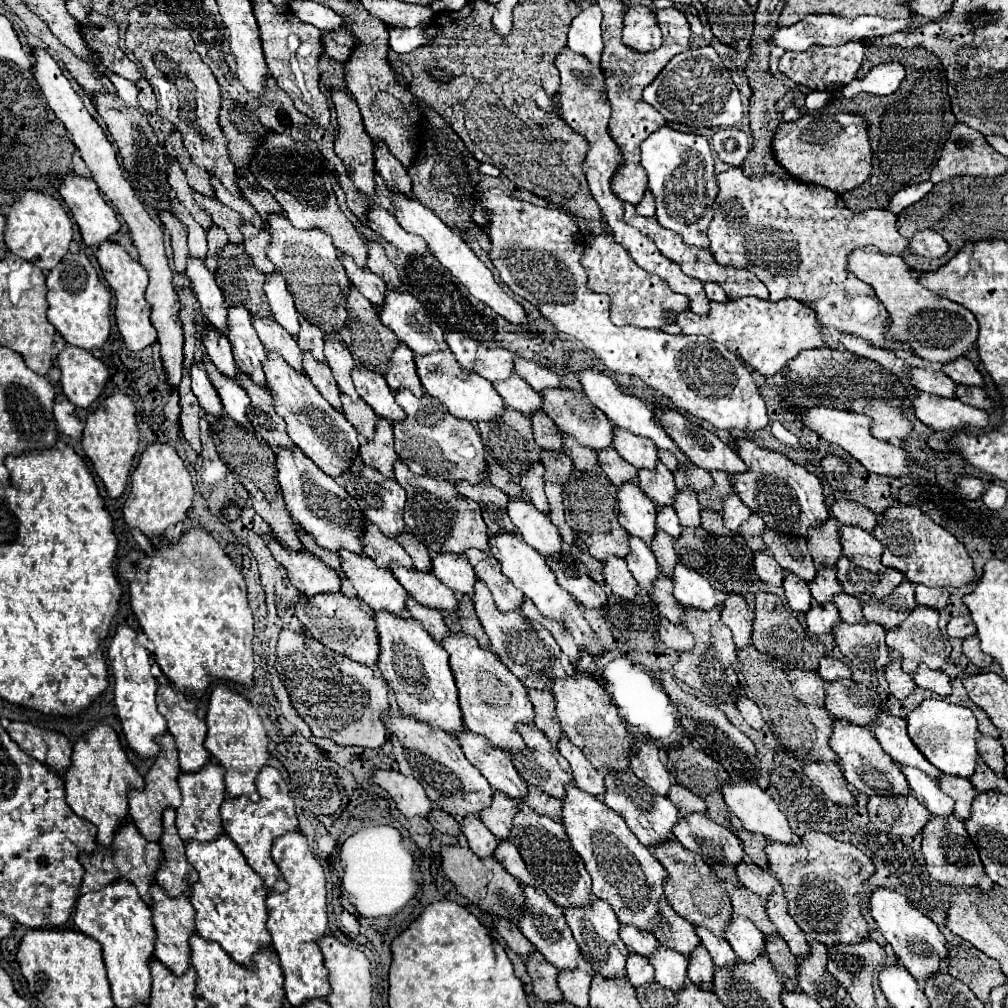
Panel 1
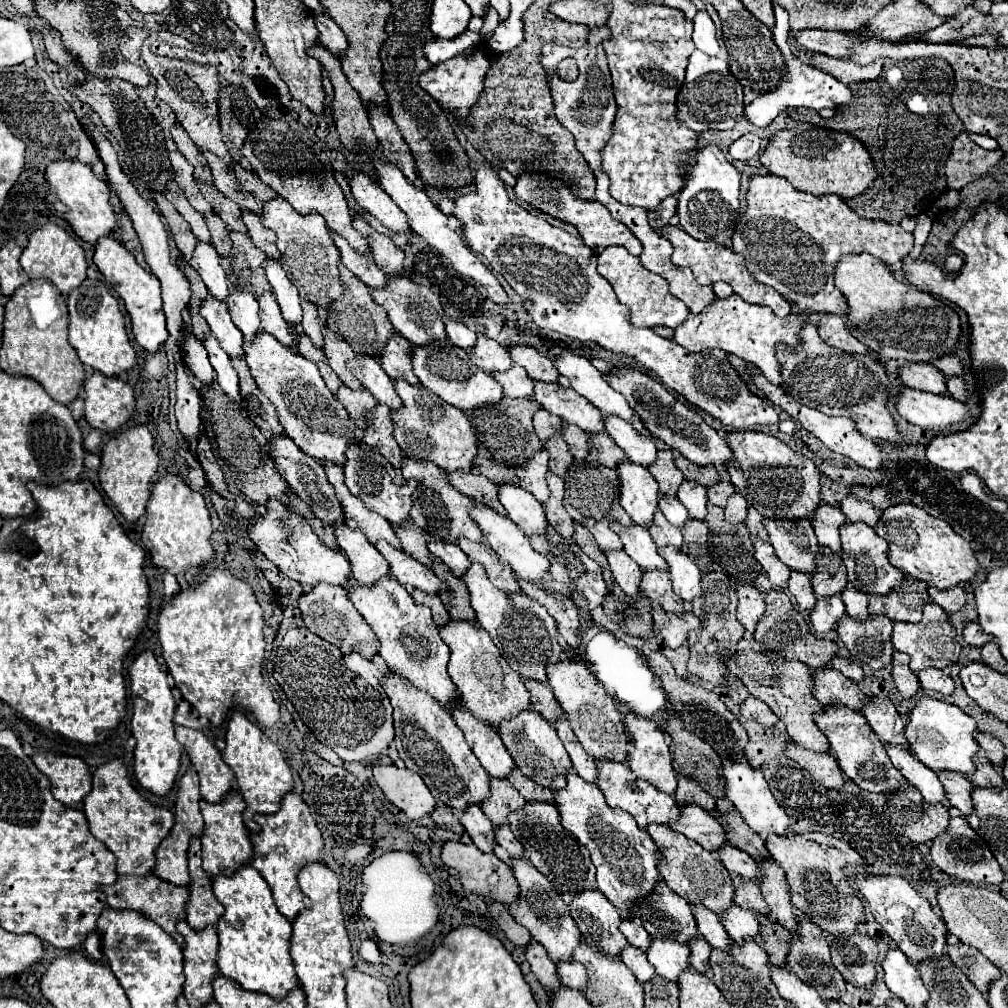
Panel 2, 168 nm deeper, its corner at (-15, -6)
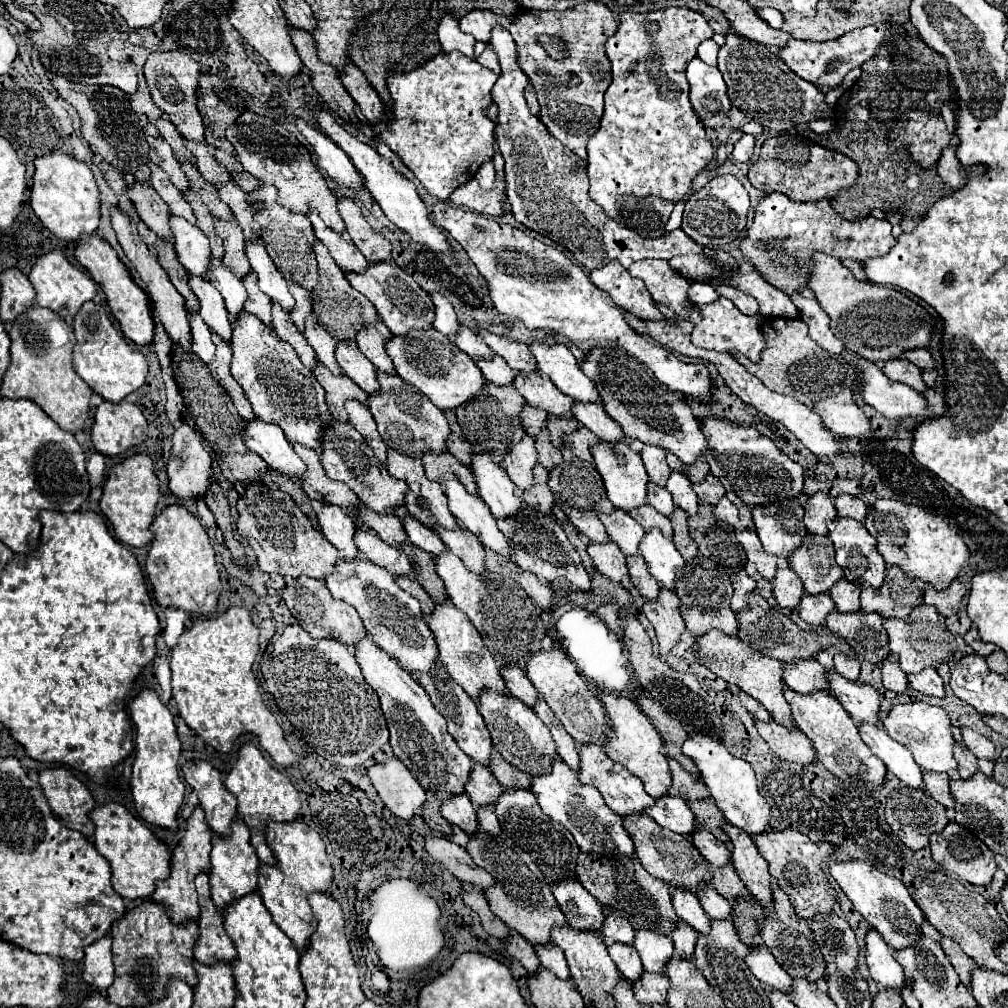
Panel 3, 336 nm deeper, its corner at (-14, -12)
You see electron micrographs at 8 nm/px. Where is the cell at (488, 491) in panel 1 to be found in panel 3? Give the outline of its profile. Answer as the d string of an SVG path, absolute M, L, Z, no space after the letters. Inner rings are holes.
M424 452L422 462L424 462L426 476L430 480L456 478L456 480L460 480L466 486L468 492L472 492L474 496L478 496L478 488L474 488L474 474L464 464L460 464L450 452L444 452L444 454Z

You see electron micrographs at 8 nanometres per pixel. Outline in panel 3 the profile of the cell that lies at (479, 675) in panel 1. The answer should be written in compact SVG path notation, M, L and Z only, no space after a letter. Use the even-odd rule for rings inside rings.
M452 602L438 604L436 610L430 616L426 616L426 622L438 642L438 650L440 650L438 660L444 664L446 672L464 688L464 692L474 702L478 702L478 698L484 690L496 690L504 696L510 694L510 690L506 688L506 682L502 680L500 668L496 666L492 654L488 652L482 636L478 634L478 630L472 626L472 622L466 618L466 614L462 610L458 610Z

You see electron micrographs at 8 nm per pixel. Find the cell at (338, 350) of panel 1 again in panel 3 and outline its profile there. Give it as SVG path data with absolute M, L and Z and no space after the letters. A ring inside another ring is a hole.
M314 316L306 318L306 330L304 330L304 338L308 340L308 344L316 350L316 356L322 364L326 364L326 368L330 368L330 372L334 372L336 376L342 374L340 364L334 360L334 348L338 344L336 338L332 338L324 328L320 328L320 324L314 320Z

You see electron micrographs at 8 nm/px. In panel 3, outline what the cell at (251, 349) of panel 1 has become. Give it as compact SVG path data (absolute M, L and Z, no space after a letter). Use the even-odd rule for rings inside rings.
M212 260L206 276L208 276L210 284L220 290L230 318L238 320L238 316L244 312L244 302L248 300L248 294L246 294L242 282L222 262L216 262L216 260Z

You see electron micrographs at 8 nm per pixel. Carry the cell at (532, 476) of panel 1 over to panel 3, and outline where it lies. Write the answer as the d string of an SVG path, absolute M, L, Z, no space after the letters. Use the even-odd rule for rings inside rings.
M524 434L524 438L512 448L502 458L502 466L508 472L510 480L520 488L520 490L530 490L534 486L534 474L532 468L536 466L536 448L534 448L534 438Z

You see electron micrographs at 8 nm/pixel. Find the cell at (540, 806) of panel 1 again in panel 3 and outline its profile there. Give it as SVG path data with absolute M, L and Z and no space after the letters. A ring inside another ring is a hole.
M494 748L494 758L490 764L492 774L500 780L500 784L504 788L522 788L522 790L530 790L530 776L518 768L514 768L496 748Z

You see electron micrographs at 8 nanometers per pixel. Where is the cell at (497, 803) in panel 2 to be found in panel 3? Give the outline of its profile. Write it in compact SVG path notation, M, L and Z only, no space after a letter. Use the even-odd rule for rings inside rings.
M482 764L472 766L470 782L466 784L466 794L470 796L474 806L494 806L502 792L502 784L494 778L494 774L488 768L484 768Z

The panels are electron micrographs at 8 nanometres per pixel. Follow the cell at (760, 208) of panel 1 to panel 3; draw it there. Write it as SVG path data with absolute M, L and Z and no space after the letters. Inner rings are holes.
M772 192L758 202L752 226L748 228L746 238L740 242L740 252L778 290L786 294L804 294L808 292L810 272L814 272L814 252L824 252L840 260L854 258L860 262L868 258L878 258L888 254L890 248L896 244L896 238L890 230L890 222L878 220L874 216L862 218L858 222L844 220L842 216L838 216L828 200L794 202L780 192Z

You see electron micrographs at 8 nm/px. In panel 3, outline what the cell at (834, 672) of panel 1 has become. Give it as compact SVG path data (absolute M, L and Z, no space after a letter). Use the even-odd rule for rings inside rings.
M836 654L834 656L834 670L838 674L842 674L846 680L852 680L852 682L856 682L858 676L860 676L860 664L846 654Z

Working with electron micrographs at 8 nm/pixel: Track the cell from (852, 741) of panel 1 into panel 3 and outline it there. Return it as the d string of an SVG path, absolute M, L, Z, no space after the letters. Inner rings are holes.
M786 688L784 696L786 696L788 704L792 706L792 716L798 724L798 728L812 740L818 762L822 762L828 772L832 772L834 776L838 776L840 780L846 780L846 782L862 780L876 788L884 784L886 774L888 774L886 764L870 752L870 748L858 736L858 726L854 724L850 714L842 708L842 704L838 704L838 700L832 694L814 692L810 696L804 696L804 694L798 694L798 692Z

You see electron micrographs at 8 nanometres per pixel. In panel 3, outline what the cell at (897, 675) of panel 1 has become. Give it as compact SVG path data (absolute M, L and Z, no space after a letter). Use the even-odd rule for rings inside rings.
M890 654L884 662L882 662L882 682L886 690L892 690L896 694L904 694L908 688L908 676L900 670L900 662L898 656Z

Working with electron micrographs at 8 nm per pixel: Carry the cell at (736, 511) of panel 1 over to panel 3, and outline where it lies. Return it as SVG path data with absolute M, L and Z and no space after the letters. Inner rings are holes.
M724 496L718 504L716 504L716 508L714 508L714 516L718 518L718 520L724 520L724 522L728 522L728 524L738 524L738 508Z

